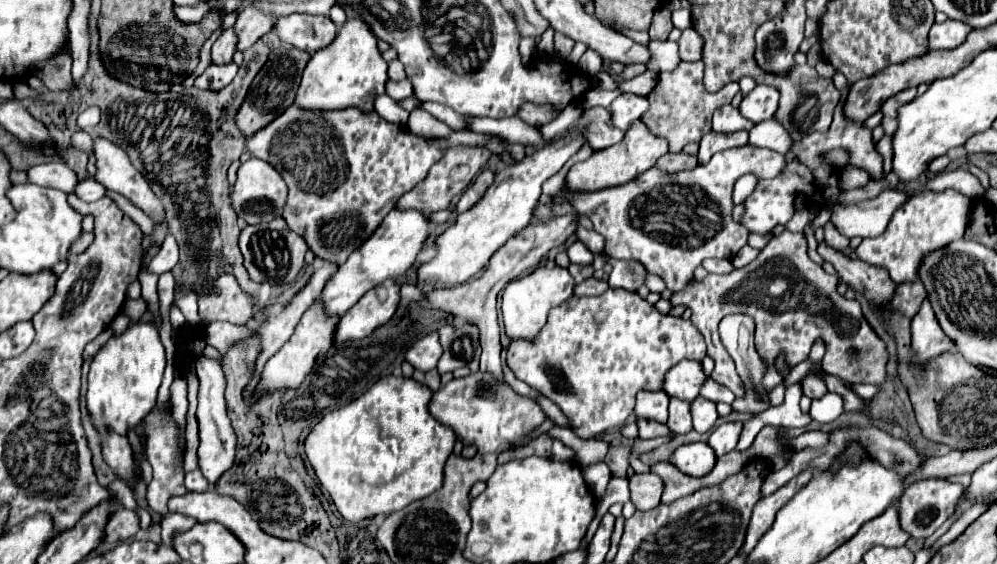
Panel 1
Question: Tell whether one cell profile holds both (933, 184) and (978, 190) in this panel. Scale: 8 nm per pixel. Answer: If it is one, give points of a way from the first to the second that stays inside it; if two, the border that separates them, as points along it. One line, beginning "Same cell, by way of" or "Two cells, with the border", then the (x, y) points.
Same cell, by way of (975, 187)

